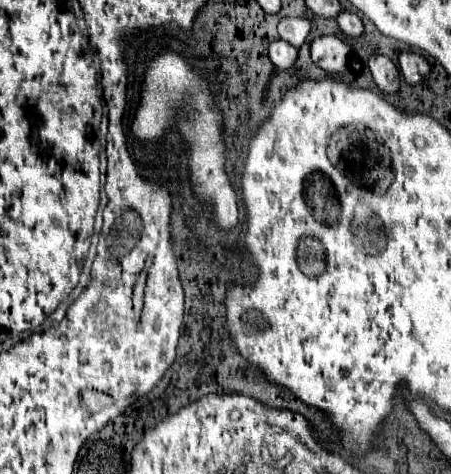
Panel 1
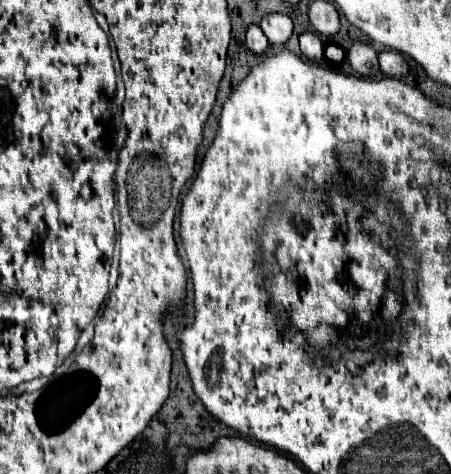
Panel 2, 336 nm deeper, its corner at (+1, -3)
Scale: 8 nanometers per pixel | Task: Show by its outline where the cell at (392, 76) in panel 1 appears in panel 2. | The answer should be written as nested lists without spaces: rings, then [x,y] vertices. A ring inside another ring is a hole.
[[[356,42],[348,50],[348,62],[350,66],[360,74],[360,76],[378,76],[380,74],[380,64],[378,64],[378,54],[372,46]]]

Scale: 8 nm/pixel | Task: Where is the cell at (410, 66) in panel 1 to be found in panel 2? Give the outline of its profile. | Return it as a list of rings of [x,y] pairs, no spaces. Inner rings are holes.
[[[384,50],[380,52],[380,68],[386,76],[392,76],[392,78],[402,78],[408,74],[408,64],[404,60],[404,56],[400,52],[394,52],[394,50]]]

